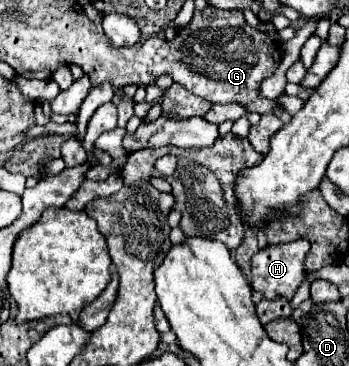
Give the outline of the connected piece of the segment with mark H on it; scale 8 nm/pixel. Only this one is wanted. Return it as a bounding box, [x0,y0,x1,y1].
[250,240,310,300]

